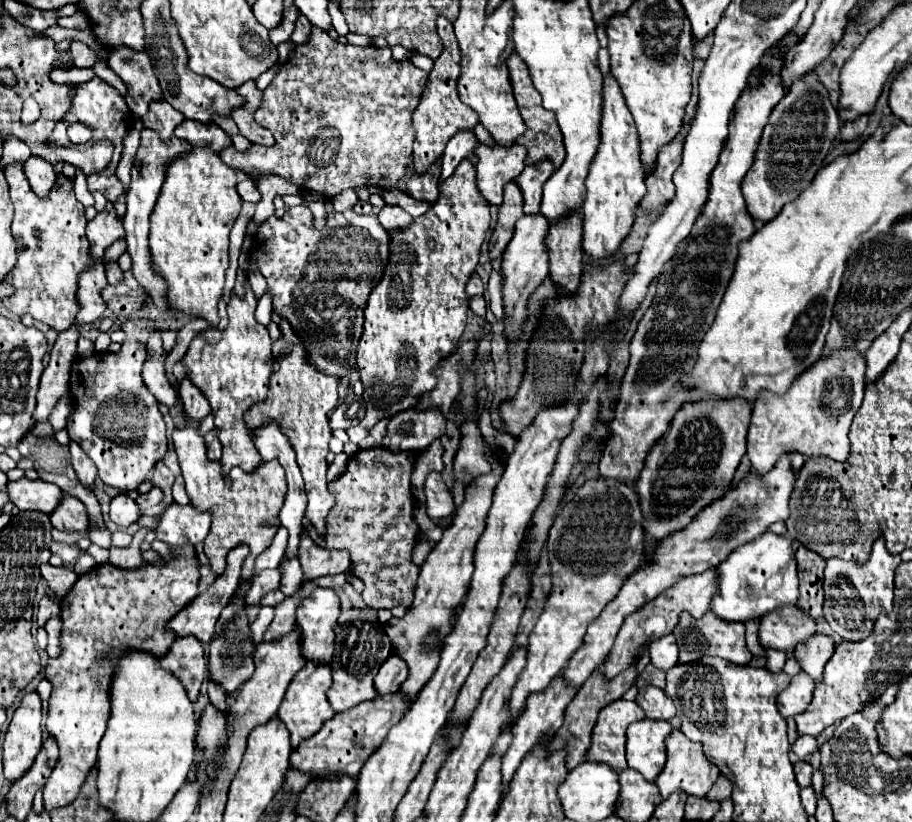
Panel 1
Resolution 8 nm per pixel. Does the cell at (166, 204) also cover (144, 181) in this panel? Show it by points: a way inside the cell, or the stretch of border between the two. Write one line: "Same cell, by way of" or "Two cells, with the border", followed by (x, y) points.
Two cells, with the border (148, 239), (150, 216), (154, 211), (159, 193), (163, 188), (168, 164), (171, 164), (172, 160), (177, 158)

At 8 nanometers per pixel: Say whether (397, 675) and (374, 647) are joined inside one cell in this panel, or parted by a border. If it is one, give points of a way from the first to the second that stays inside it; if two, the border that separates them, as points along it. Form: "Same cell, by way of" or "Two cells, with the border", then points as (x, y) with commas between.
Two cells, with the border (378, 695), (377, 690), (375, 689), (375, 677), (377, 676), (379, 669), (383, 666), (383, 663), (385, 663), (385, 661), (392, 654), (395, 653)

